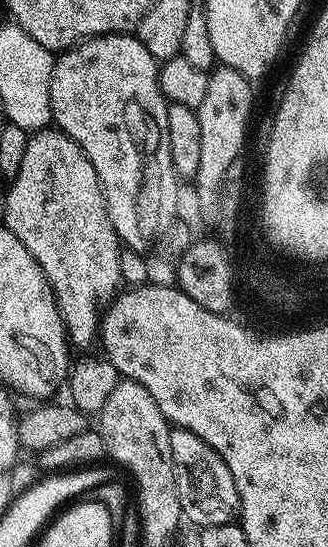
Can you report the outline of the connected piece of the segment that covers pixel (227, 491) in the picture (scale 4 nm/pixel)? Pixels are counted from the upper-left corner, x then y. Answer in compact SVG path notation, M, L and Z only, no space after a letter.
M171 429L171 454L175 470L176 492L182 518L190 521L195 528L228 524L240 514L240 496L228 472L228 464L200 436L187 430Z

